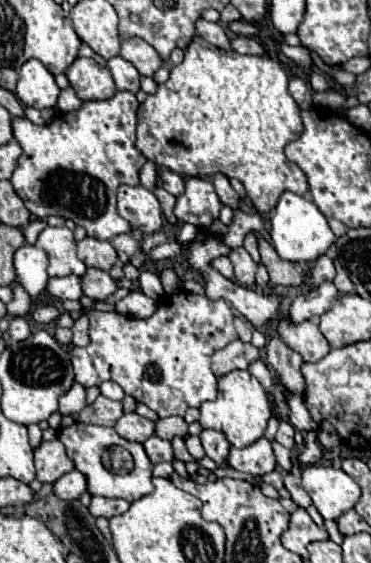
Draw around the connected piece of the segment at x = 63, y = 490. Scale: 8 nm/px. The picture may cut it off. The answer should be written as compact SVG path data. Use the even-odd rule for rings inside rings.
M74 469L70 473L66 473L64 477L60 477L56 483L54 483L54 493L60 497L60 499L66 499L66 501L72 501L72 499L80 499L80 495L86 491L86 477Z

